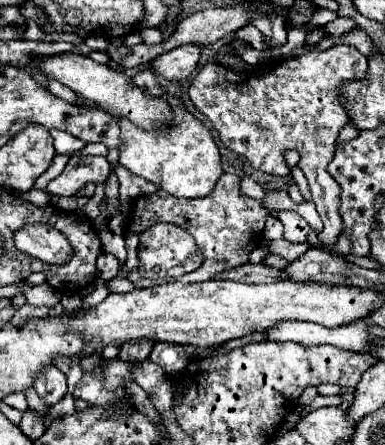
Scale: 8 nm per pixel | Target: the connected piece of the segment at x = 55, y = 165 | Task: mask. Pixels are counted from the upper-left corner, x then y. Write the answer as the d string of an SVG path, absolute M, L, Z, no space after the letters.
M57 154L57 156L55 156L55 160L51 162L51 166L49 166L49 168L47 168L39 178L37 178L37 184L35 184L35 186L43 190L43 188L53 180L53 178L57 178L57 176L63 172L63 168L65 168L67 160L69 160L69 156L59 156L59 154Z

